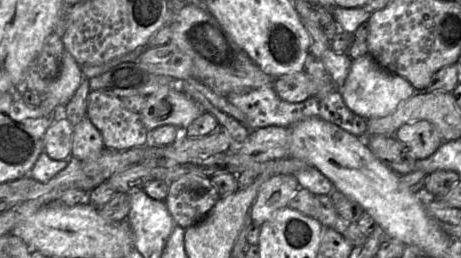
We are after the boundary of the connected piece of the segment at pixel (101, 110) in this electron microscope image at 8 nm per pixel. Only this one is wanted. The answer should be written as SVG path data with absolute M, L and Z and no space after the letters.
M91 90L86 116L101 133L104 149L125 151L148 142L140 113L128 109L119 97Z

